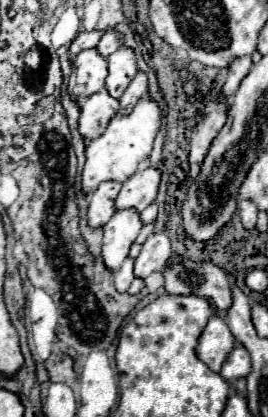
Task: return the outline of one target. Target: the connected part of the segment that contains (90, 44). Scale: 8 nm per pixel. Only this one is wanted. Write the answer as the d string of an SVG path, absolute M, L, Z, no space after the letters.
M92 30L92 32L80 32L76 36L76 40L70 44L70 58L74 58L82 50L94 48L96 42L100 40L100 36L102 36L102 32L96 32L96 30Z

